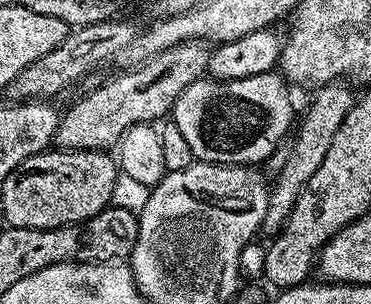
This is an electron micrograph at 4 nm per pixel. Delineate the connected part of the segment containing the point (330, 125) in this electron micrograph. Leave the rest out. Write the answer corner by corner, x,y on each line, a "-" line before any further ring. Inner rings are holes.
341,81
326,83
325,86
316,88
313,104
305,113
305,117
300,118
299,126
296,128
295,134
292,136
293,147
288,148
289,156
287,157
287,165
283,165
283,169
272,180
271,190
269,193
269,201
267,203
267,217
263,217
261,222
261,231
266,236
272,237
280,231
281,227
287,221
287,217
291,213
291,209
295,209
295,201
305,191
307,181
311,181
311,177
315,177
315,169
319,169
319,165
323,165
323,157
327,157
327,149
331,149
331,141
335,141
335,133
339,133
339,125
343,125
343,121
347,117
347,113
351,113
355,102
355,94
346,84

